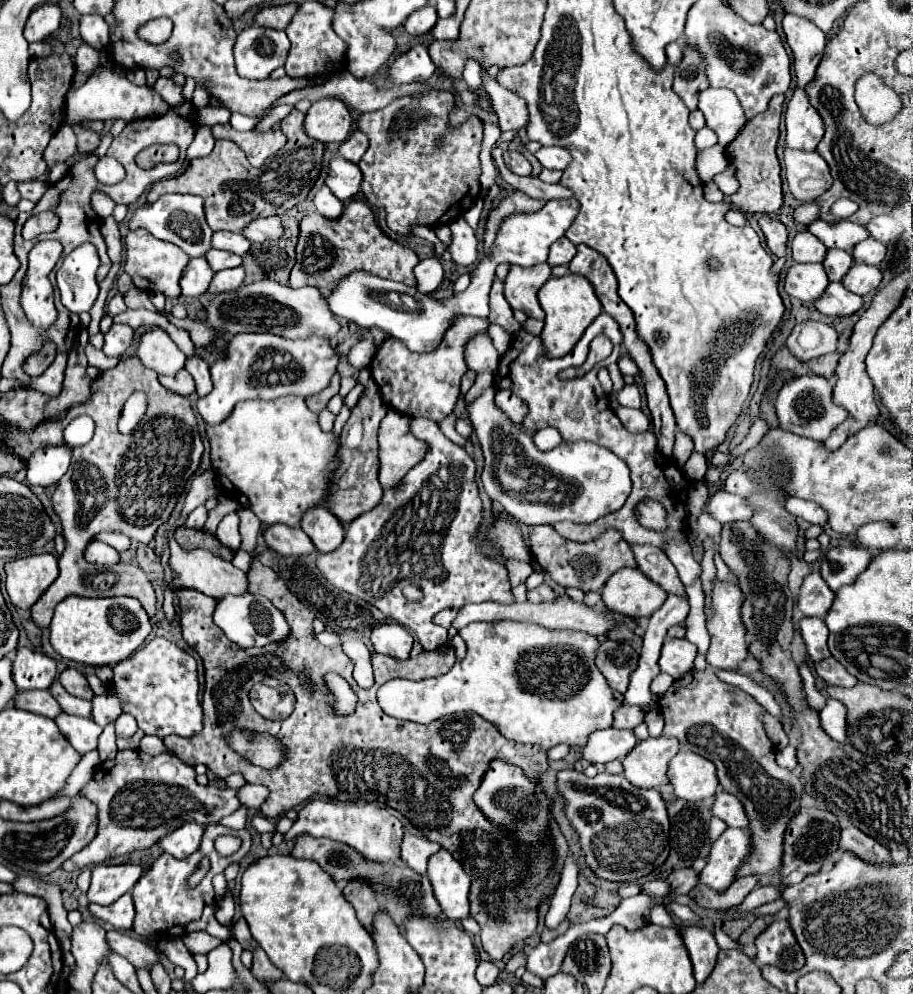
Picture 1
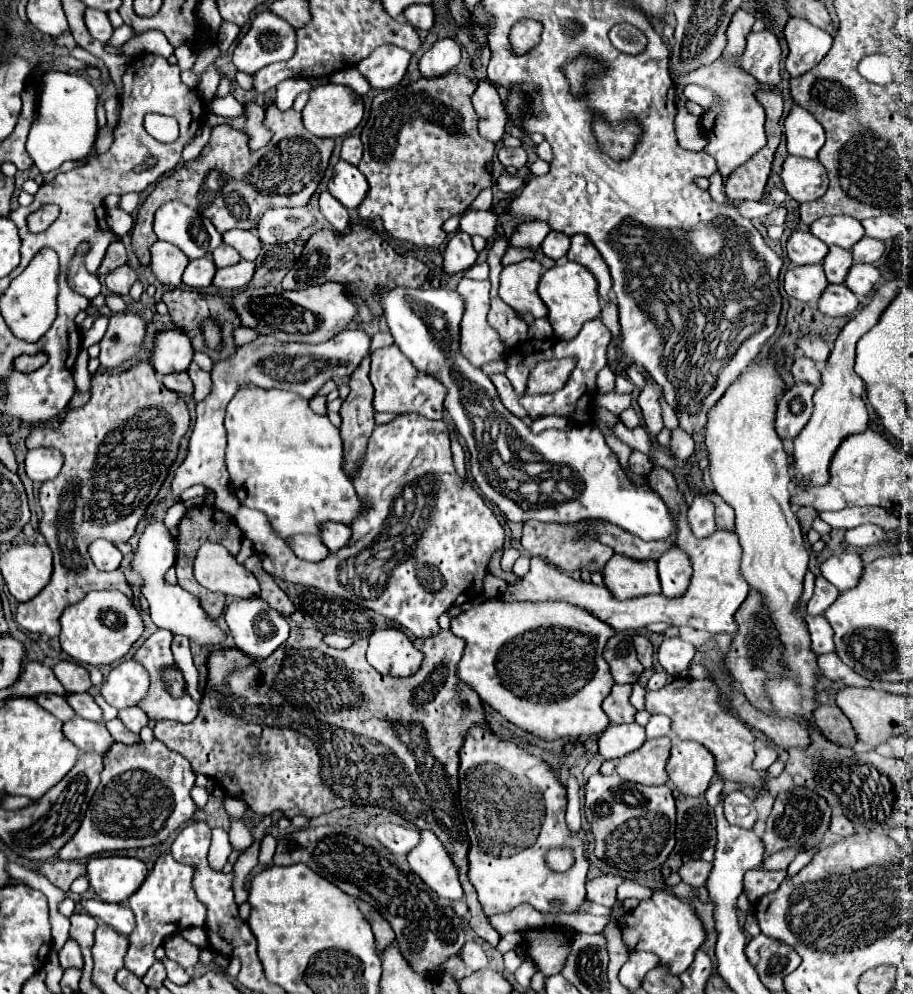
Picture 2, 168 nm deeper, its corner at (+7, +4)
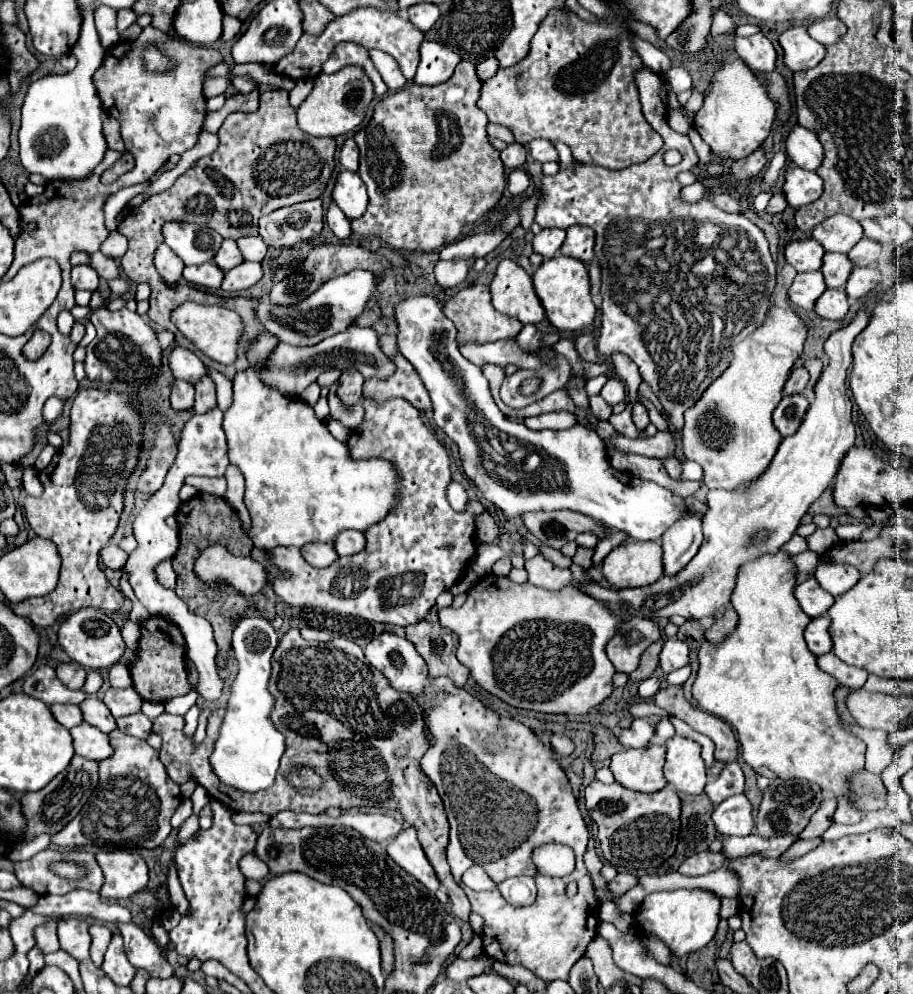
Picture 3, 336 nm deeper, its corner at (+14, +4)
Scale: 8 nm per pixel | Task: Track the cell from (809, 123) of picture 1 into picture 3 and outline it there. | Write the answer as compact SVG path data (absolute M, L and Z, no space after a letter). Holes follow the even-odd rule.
M802 125L792 127L792 131L786 139L786 153L794 165L804 167L808 171L816 171L816 167L820 165L820 161L824 157L822 145L820 145L816 133L808 131Z

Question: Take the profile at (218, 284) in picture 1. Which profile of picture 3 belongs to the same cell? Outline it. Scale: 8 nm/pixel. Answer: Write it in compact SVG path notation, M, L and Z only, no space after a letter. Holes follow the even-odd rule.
M240 263L236 265L234 269L226 271L224 273L224 279L222 279L222 291L242 291L242 289L250 289L252 285L258 283L258 279L262 277L262 267L260 263Z

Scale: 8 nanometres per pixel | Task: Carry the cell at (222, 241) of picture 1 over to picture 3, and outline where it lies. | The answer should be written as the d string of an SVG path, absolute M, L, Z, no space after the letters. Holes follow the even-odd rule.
M240 237L236 243L244 261L262 261L266 255L266 243L262 237Z

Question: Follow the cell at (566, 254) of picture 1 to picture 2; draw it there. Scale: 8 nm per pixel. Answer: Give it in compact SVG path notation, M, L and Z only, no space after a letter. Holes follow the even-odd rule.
M551 231L541 245L541 253L555 261L563 259L567 255L567 251L569 251L569 237L559 231Z

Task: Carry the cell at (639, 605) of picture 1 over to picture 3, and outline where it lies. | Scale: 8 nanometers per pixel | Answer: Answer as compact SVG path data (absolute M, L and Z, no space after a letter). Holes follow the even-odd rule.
M632 541L614 547L602 563L604 579L616 589L644 587L662 577L660 543Z

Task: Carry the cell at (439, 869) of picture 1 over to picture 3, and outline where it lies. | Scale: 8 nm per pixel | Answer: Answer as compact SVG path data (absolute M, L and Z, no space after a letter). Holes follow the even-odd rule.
M414 827L404 829L396 839L392 839L390 845L386 847L386 851L404 871L408 871L412 877L416 877L426 889L430 889L430 891L440 889L440 881L416 837Z

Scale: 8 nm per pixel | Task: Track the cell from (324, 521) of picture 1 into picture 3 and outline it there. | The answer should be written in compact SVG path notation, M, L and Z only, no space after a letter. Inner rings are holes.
M346 529L346 531L340 531L336 537L334 537L334 549L338 555L354 555L358 553L360 549L364 549L364 533L362 531L352 531L352 529Z

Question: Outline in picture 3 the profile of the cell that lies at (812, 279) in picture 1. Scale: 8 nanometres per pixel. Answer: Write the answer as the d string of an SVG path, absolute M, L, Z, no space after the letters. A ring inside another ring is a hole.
M808 271L808 273L798 273L788 289L788 297L794 305L802 309L814 309L816 299L826 291L824 277L820 271Z

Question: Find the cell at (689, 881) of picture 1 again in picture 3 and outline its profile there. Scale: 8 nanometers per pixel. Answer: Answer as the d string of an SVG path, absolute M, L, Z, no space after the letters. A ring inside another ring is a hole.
M696 853L692 857L688 857L682 865L680 865L680 873L682 875L706 875L710 871L716 871L724 865L724 855L722 853Z

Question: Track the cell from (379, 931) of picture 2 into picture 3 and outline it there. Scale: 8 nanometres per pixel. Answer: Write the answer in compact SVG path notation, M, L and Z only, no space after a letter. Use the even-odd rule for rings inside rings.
M372 925L372 931L376 933L378 941L380 941L380 951L382 951L382 969L386 973L392 971L392 937L378 925Z

